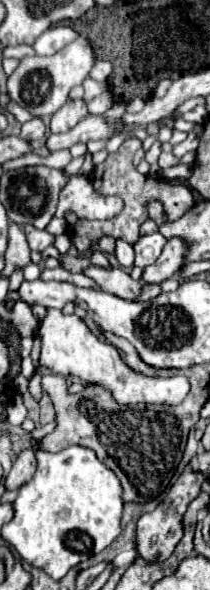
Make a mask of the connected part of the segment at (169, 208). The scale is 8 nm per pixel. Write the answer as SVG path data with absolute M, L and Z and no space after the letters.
M127 139L115 153L109 153L109 157L101 165L95 167L95 171L91 175L93 189L97 189L97 193L101 193L101 195L117 195L117 197L121 197L123 199L123 209L121 209L121 213L117 217L111 217L111 219L105 219L105 221L77 219L77 223L71 225L71 233L67 233L77 251L81 251L81 253L91 251L91 247L103 235L109 235L109 237L115 237L115 239L121 237L123 241L129 241L129 245L135 245L137 239L139 239L141 223L149 219L149 211L147 211L149 201L159 201L163 205L167 221L175 221L175 219L183 217L193 207L193 193L191 193L189 185L171 183L171 181L165 181L165 179L147 181L147 175L141 175L133 167L133 155L135 155L135 151L139 147L141 147L139 139Z

